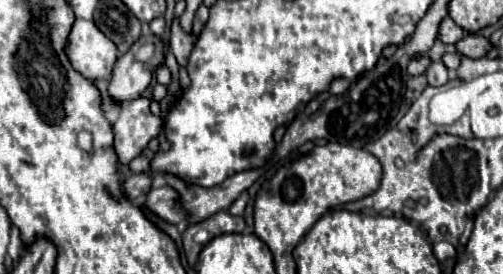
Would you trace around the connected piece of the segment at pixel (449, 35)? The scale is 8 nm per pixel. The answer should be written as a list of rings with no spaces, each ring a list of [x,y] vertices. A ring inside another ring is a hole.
[[[445,17],[439,25],[439,39],[445,43],[445,45],[455,45],[457,41],[461,41],[465,37],[465,31],[455,25],[455,21],[451,17]]]

